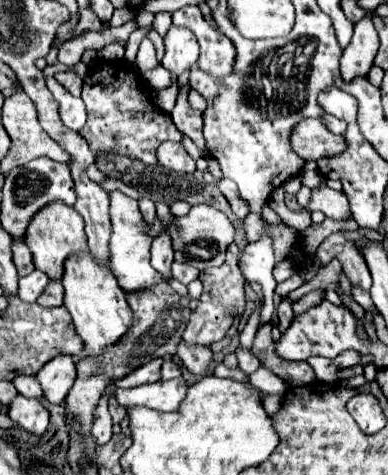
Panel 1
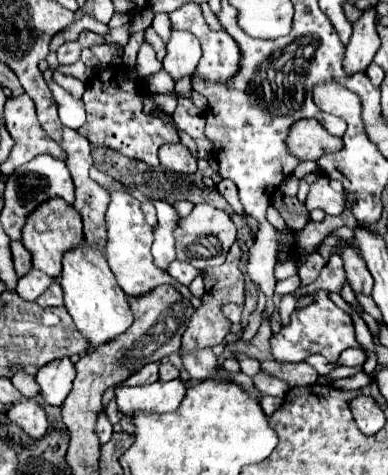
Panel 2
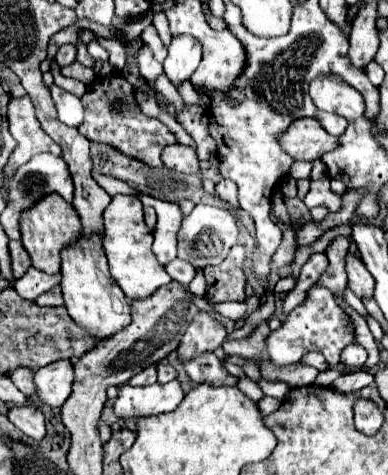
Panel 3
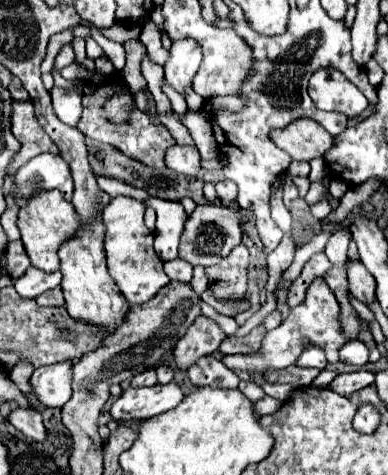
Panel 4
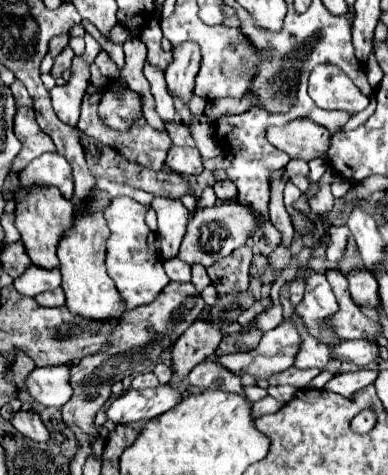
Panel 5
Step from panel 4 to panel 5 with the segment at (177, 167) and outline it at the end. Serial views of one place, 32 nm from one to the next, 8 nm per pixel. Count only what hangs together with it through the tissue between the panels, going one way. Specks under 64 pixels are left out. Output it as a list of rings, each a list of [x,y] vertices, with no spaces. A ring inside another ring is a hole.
[[[172,146],[166,156],[166,166],[172,168],[176,174],[184,174],[184,176],[200,174],[204,170],[198,148],[188,148],[188,146],[186,148]]]

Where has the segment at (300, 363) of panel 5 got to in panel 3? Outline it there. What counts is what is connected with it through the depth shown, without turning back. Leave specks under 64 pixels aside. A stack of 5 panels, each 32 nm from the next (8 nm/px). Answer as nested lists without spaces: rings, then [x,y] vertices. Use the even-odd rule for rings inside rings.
[[[310,352],[310,354],[306,354],[306,356],[302,358],[302,364],[314,366],[318,372],[326,372],[326,370],[330,370],[328,362],[324,360],[324,356],[322,356],[320,352]]]

